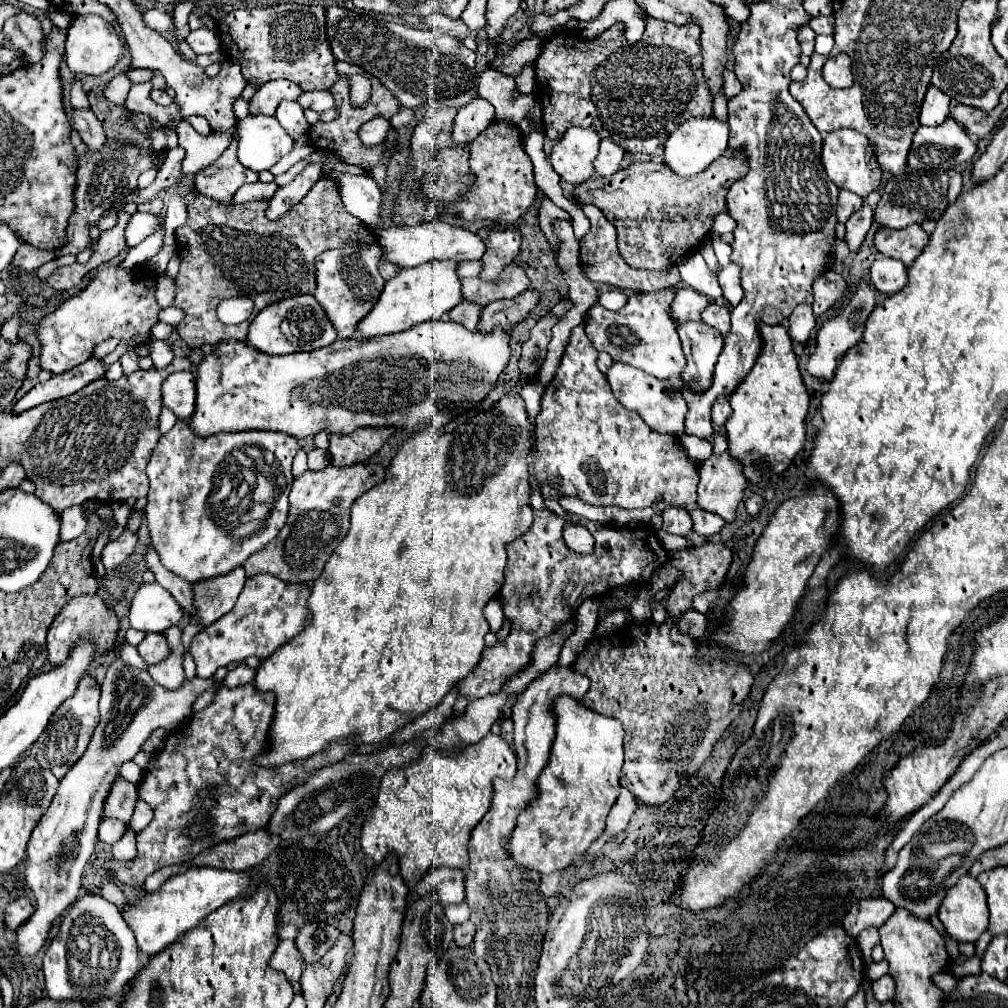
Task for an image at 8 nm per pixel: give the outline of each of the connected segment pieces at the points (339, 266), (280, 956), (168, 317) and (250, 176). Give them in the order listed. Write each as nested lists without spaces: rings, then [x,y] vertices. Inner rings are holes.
[[[348,244],[344,248],[334,248],[316,256],[316,300],[326,310],[340,338],[352,338],[356,334],[356,324],[370,312],[384,288],[384,278],[378,272],[378,262],[382,248],[374,244]]]
[[[280,940],[274,956],[270,958],[270,966],[286,974],[290,982],[298,982],[304,972],[304,958],[300,956],[294,940]]]
[[[170,306],[170,308],[162,308],[162,310],[160,310],[158,320],[160,320],[160,322],[166,322],[166,324],[170,324],[170,326],[176,326],[176,324],[180,324],[182,316],[184,316],[184,312],[182,312],[180,308]]]
[[[236,142],[230,144],[228,150],[196,176],[196,190],[204,196],[218,200],[220,204],[230,204],[234,192],[242,184],[258,182],[258,174],[244,168],[236,158]]]

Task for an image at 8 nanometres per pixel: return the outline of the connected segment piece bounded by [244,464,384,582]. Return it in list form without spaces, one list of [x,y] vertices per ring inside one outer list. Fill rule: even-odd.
[[[354,464],[354,466],[344,466],[344,468],[336,468],[336,466],[326,466],[324,470],[312,472],[306,470],[302,476],[298,476],[292,484],[290,490],[290,516],[288,522],[284,524],[284,528],[280,530],[280,534],[276,536],[276,540],[272,540],[272,544],[268,544],[268,548],[264,548],[264,552],[256,552],[256,556],[250,556],[244,562],[244,572],[248,578],[268,572],[284,582],[310,582],[316,580],[326,564],[326,558],[332,554],[332,550],[340,544],[340,540],[346,536],[348,526],[350,526],[350,506],[352,502],[362,496],[364,492],[368,492],[370,488],[374,488],[376,484],[380,484],[384,480],[384,468],[378,464]]]

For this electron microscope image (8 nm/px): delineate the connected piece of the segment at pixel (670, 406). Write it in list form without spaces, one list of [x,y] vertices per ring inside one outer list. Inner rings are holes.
[[[612,364],[608,370],[608,382],[612,386],[612,392],[616,400],[628,408],[634,410],[642,416],[642,420],[656,432],[660,434],[672,434],[672,436],[682,436],[684,432],[684,416],[688,412],[686,400],[682,396],[682,390],[678,388],[678,394],[674,392],[674,386],[668,380],[656,380],[654,376],[648,376],[646,372],[640,372],[638,368],[632,368],[628,364]]]

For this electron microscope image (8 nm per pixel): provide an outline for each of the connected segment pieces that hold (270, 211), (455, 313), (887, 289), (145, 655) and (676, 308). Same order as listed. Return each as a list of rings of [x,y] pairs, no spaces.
[[[306,166],[290,184],[278,188],[266,208],[268,220],[278,220],[284,212],[288,212],[294,204],[298,204],[320,178],[322,172],[318,166]]]
[[[460,302],[452,312],[448,312],[448,318],[452,320],[452,322],[458,322],[458,324],[462,324],[464,328],[474,328],[476,324],[478,324],[478,320],[480,320],[480,310],[482,310],[482,306],[478,306],[478,304],[470,304],[470,302]]]
[[[880,256],[874,260],[874,264],[870,268],[870,280],[878,292],[892,296],[892,294],[900,292],[908,282],[906,266],[900,260]]]
[[[146,634],[146,638],[136,648],[146,664],[160,662],[168,656],[168,644],[162,634]]]
[[[680,288],[676,290],[676,296],[672,300],[672,320],[676,324],[682,324],[682,322],[688,322],[688,320],[700,320],[700,312],[710,304],[710,300],[692,290],[692,288]]]

